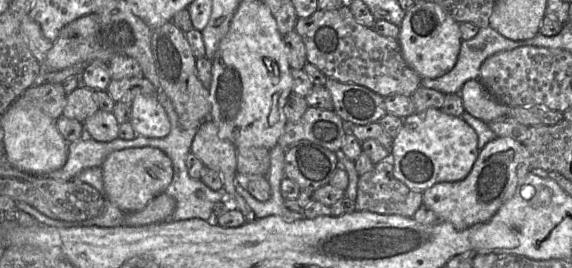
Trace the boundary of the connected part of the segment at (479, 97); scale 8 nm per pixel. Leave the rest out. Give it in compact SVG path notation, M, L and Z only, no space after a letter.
M479 79L465 82L459 94L465 111L485 123L508 114L509 106L496 100Z

